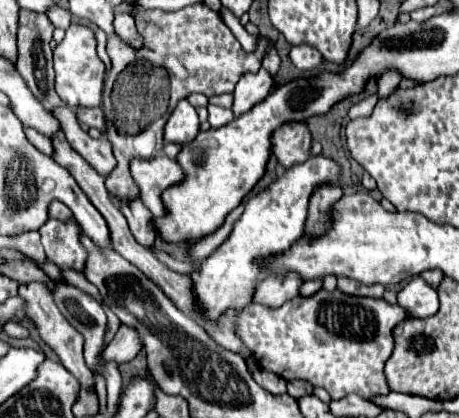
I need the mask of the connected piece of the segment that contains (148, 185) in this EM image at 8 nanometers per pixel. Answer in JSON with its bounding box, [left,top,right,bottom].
[130,154,182,216]

